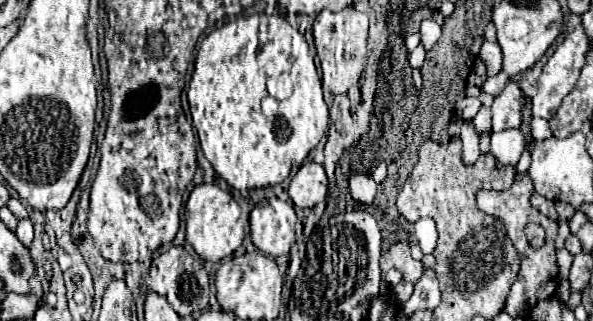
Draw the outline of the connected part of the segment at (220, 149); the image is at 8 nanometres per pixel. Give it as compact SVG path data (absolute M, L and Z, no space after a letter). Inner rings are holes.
M241 16L207 34L197 50L195 70L189 82L187 97L193 126L199 134L199 144L205 158L211 162L215 172L235 190L281 184L289 176L293 166L301 166L301 162L325 136L329 126L329 110L323 100L322 79L315 70L313 54L305 38L295 28L291 28L283 16ZM283 72L289 72L291 80L295 82L293 94L279 104L279 112L275 116L265 116L261 112L261 100L267 96L265 80Z

